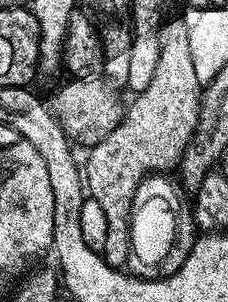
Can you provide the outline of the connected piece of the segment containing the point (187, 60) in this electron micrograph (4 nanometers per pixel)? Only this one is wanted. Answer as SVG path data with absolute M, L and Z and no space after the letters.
M174 22L168 25L167 23L159 33L158 66L154 66L154 78L150 78L150 86L146 86L146 90L135 93L131 97L133 100L130 100L127 105L123 122L114 126L114 130L110 130L110 134L106 134L102 142L94 145L87 153L88 165L85 163L82 168L87 195L94 202L98 202L98 206L102 206L106 214L106 246L102 255L104 261L112 268L123 269L128 263L130 221L132 221L132 209L138 186L147 176L171 173L171 168L180 159L185 159L188 143L192 141L192 135L198 126L202 85L198 82L198 74L194 74L194 58L190 54L188 24Z

